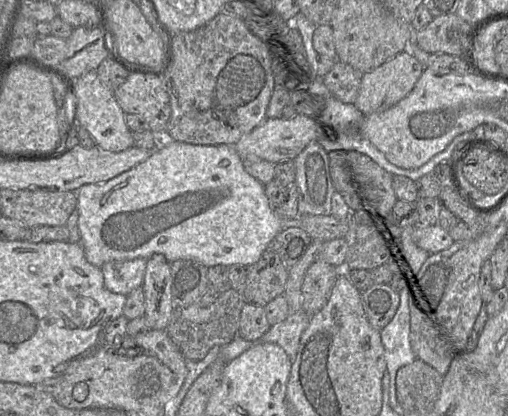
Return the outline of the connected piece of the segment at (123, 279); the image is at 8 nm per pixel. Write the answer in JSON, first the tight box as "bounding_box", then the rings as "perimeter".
{"bounding_box":[101,258,147,296],"perimeter":[[[144,258],[105,263],[101,266],[105,287],[113,293],[127,296],[142,286],[146,265],[147,259]]]}

